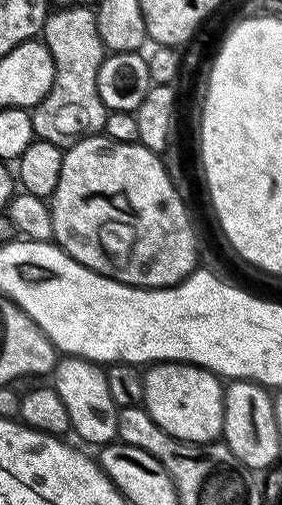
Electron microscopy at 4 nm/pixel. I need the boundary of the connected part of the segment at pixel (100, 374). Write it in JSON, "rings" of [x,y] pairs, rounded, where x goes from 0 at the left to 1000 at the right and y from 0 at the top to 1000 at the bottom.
{"rings":[[[227,707],[199,721],[191,764],[234,818],[248,818],[248,848],[284,869],[337,881],[379,881],[411,869],[418,808],[404,786],[390,786],[390,762],[376,762],[379,733],[319,711]]]}

